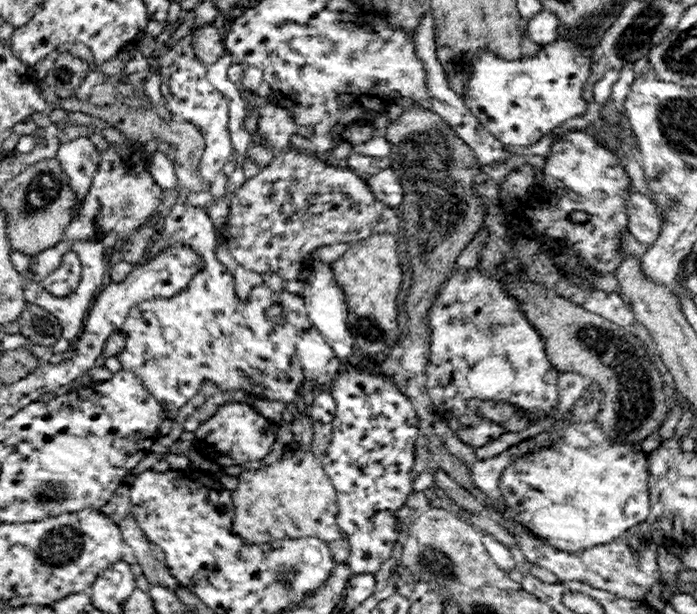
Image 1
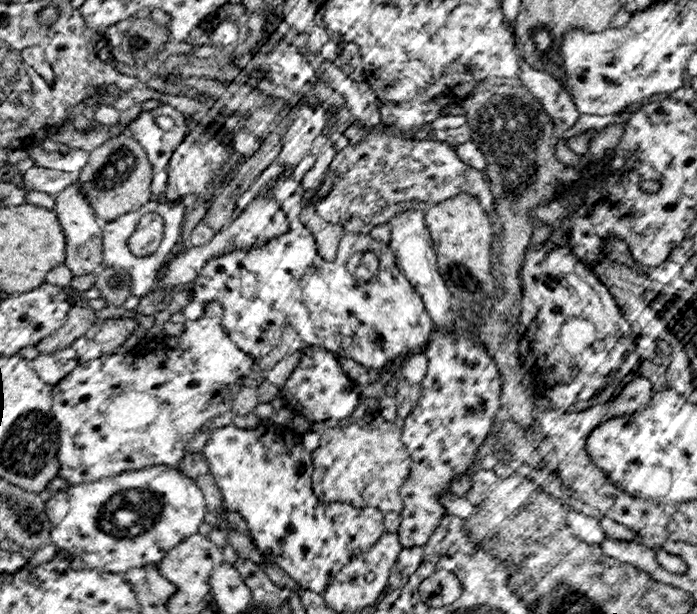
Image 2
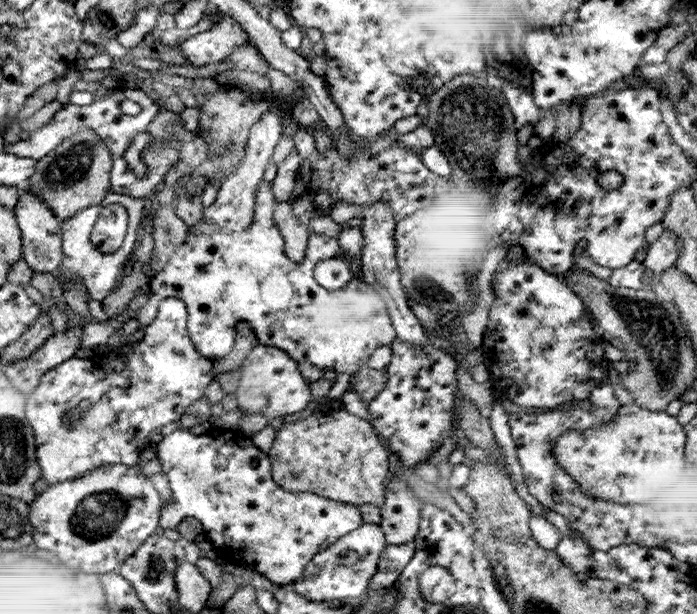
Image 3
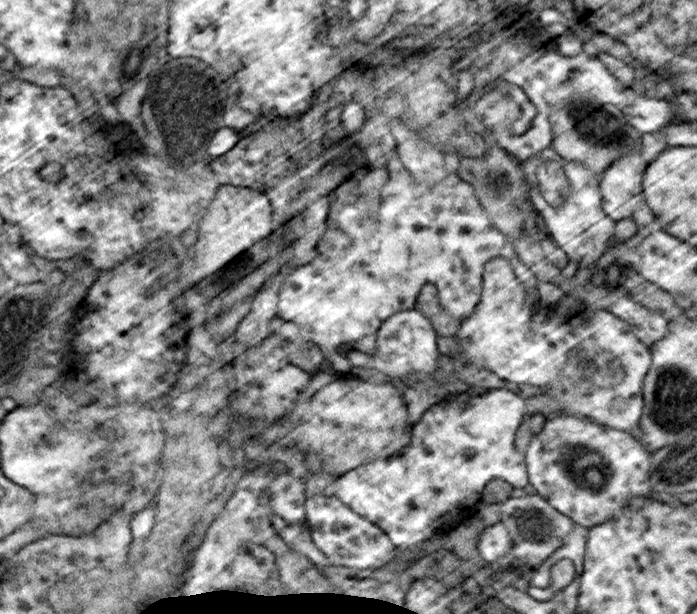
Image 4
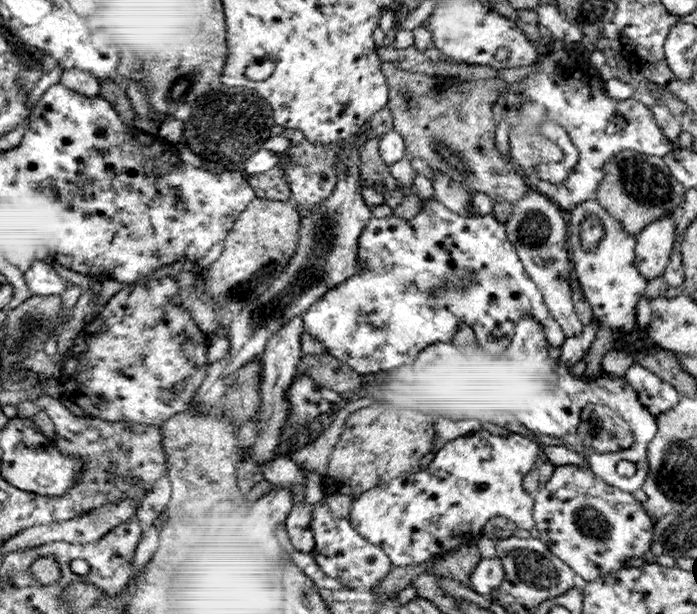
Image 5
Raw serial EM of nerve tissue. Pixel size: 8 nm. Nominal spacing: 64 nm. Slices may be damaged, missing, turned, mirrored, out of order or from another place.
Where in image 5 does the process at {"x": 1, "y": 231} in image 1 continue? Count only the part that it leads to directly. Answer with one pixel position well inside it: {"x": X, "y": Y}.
{"x": 654, "y": 248}

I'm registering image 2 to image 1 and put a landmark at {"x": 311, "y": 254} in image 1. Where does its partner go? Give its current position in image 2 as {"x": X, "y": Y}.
{"x": 399, "y": 208}

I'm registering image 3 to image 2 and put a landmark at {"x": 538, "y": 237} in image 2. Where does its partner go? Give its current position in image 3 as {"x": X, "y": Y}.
{"x": 501, "y": 245}

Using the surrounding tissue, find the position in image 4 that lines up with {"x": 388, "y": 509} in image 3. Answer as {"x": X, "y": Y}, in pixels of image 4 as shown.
{"x": 297, "y": 484}

